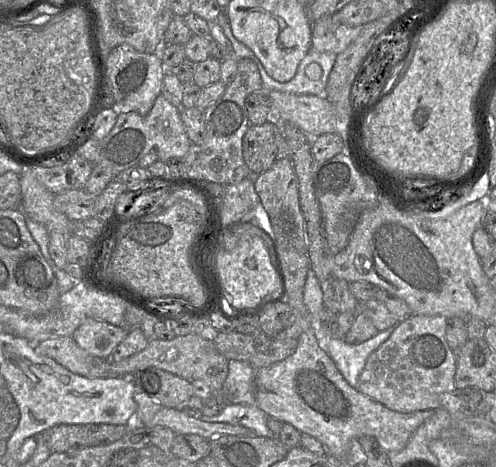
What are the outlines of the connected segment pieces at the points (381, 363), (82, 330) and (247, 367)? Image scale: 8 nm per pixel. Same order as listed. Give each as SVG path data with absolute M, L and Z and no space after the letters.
M413 315L398 323L390 337L368 357L356 389L385 407L399 413L434 410L440 407L439 395L455 392L456 362L446 340L447 317L442 315Z
M86 318L75 330L72 339L89 354L109 359L113 350L127 337L128 332L105 321Z
M235 359L228 360L228 375L219 392L213 396L218 396L222 400L231 404L256 405L254 397L254 378L256 369L254 369L248 361L240 361Z

